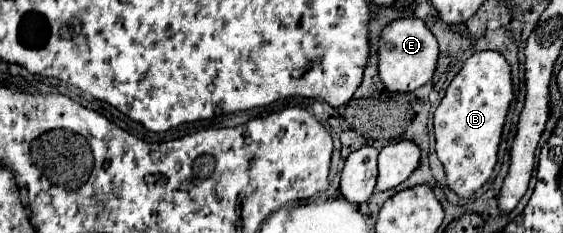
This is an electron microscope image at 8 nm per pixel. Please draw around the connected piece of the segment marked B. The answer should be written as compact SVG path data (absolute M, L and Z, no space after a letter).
M485 50L465 62L433 112L435 152L445 168L447 188L459 198L471 198L489 180L497 162L497 148L511 98L513 84L509 64L499 52Z

